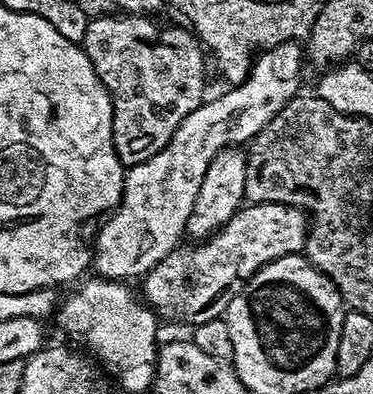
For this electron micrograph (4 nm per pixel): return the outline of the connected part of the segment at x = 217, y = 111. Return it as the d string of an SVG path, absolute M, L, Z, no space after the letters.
M283 42L270 50L263 51L255 59L248 72L248 79L239 84L228 88L225 94L220 94L217 98L209 97L207 100L200 103L198 108L194 108L194 112L190 112L190 116L186 116L186 120L182 120L182 124L178 124L178 132L174 132L174 136L170 140L170 144L166 144L166 148L162 148L162 152L158 152L154 156L150 156L150 160L146 160L142 164L131 167L124 175L124 191L120 197L120 202L116 205L116 209L111 211L103 219L102 225L96 231L94 239L94 270L97 270L104 280L125 280L124 278L143 279L144 275L151 272L163 258L181 245L182 239L185 237L188 221L190 220L190 212L194 212L194 200L198 200L198 188L202 188L202 176L206 176L206 168L210 168L210 160L214 160L214 156L218 156L220 150L226 149L227 146L233 144L251 143L255 139L258 132L262 132L262 128L266 128L266 124L270 124L270 120L274 120L274 116L278 116L278 112L282 112L282 108L286 108L286 104L291 98L297 97L301 93L300 90L300 73L304 70L304 62L306 66L306 54L302 49L300 42Z

